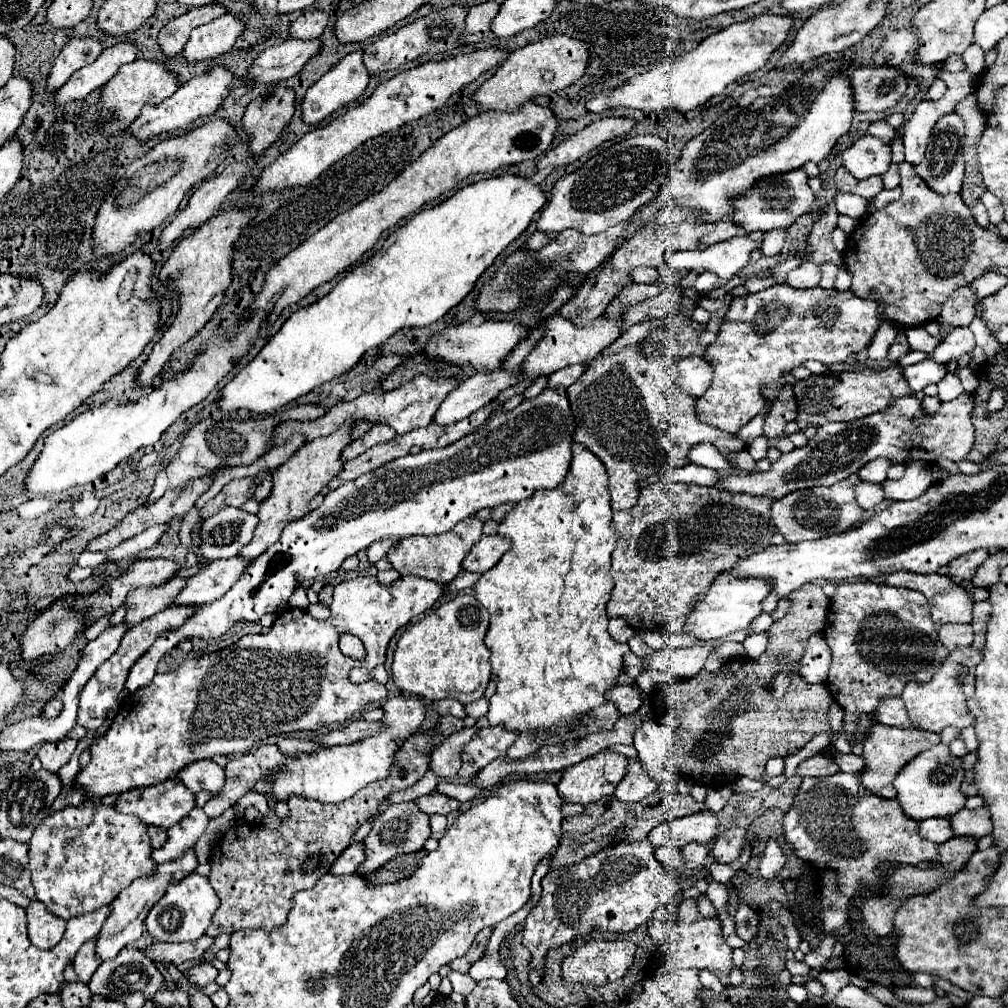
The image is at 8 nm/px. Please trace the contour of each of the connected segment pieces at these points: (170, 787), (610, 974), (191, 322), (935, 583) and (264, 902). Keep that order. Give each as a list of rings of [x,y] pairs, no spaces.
[[[166,780],[148,788],[122,792],[116,808],[124,814],[136,814],[148,826],[170,828],[194,808],[194,794],[176,780]]]
[[[589,940],[566,956],[561,964],[561,973],[568,982],[580,984],[608,984],[626,975],[626,968],[634,962],[634,942],[626,940]]]
[[[236,208],[236,210],[224,212],[216,218],[210,218],[200,228],[196,228],[192,236],[184,238],[174,248],[174,252],[170,254],[166,264],[162,266],[158,280],[174,280],[174,284],[176,284],[174,292],[178,294],[178,314],[176,314],[174,322],[170,324],[170,328],[164,332],[164,336],[154,344],[148,360],[138,368],[138,374],[136,374],[136,380],[134,380],[136,390],[144,388],[144,386],[150,386],[154,376],[160,374],[160,370],[166,364],[166,360],[170,358],[170,354],[180,344],[190,340],[198,330],[202,330],[204,324],[212,318],[214,310],[222,302],[222,296],[224,296],[224,292],[230,284],[232,244],[238,238],[238,232],[242,230],[242,224],[246,224],[246,220],[250,220],[250,216],[254,216],[254,210]]]
[[[894,572],[886,576],[888,586],[902,586],[918,590],[928,598],[932,620],[936,624],[946,622],[970,622],[972,620],[972,598],[968,592],[942,574],[914,574]]]
[[[442,716],[432,730],[412,734],[402,748],[394,754],[394,766],[390,776],[368,784],[352,798],[340,804],[322,804],[304,796],[290,796],[286,800],[290,814],[280,820],[278,828],[266,828],[262,822],[234,820],[234,824],[214,844],[210,856],[210,886],[218,892],[222,904],[216,911],[206,934],[217,937],[224,932],[260,928],[270,932],[286,922],[292,908],[292,896],[298,890],[312,888],[318,878],[330,872],[330,866],[352,844],[356,830],[378,812],[378,806],[386,796],[410,788],[424,776],[430,766],[430,756],[456,730],[462,730],[464,722],[454,716]]]

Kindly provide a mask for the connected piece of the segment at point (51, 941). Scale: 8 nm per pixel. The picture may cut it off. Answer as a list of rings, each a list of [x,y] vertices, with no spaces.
[[[32,900],[26,908],[28,918],[28,936],[30,942],[40,950],[54,948],[66,930],[66,920],[52,916],[40,900]]]

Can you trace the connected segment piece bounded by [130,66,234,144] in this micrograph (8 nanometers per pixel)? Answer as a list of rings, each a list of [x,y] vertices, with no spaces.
[[[214,68],[210,70],[208,74],[202,74],[202,76],[196,76],[192,78],[190,82],[186,82],[184,86],[180,86],[170,98],[166,98],[162,104],[158,106],[144,106],[140,116],[130,124],[130,130],[132,130],[132,138],[138,140],[140,144],[156,138],[156,136],[162,136],[162,134],[172,134],[172,132],[178,132],[178,130],[188,130],[188,126],[202,118],[202,116],[210,116],[224,100],[226,92],[234,88],[234,76],[232,72],[224,70],[224,68]]]

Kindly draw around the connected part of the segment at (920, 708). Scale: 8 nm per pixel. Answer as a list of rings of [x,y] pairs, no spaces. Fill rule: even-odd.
[[[958,646],[938,666],[938,670],[930,682],[926,682],[926,684],[910,682],[904,686],[904,692],[900,694],[900,698],[906,704],[906,710],[908,710],[908,716],[910,716],[914,728],[942,732],[946,726],[956,726],[962,730],[962,728],[974,724],[974,718],[968,714],[966,694],[962,688],[974,688],[974,666],[978,664],[978,660],[982,660],[980,650],[976,650],[974,646]]]

